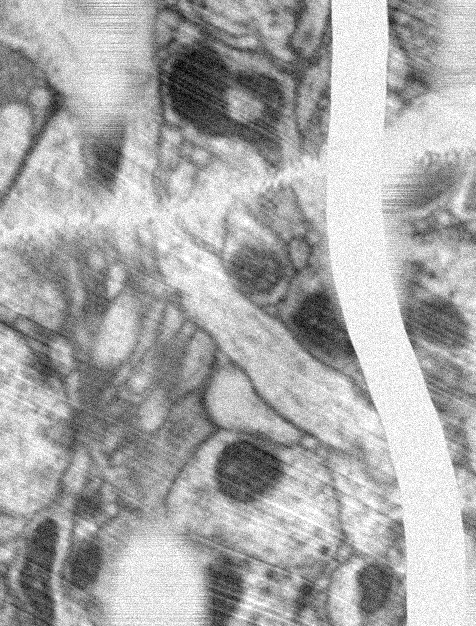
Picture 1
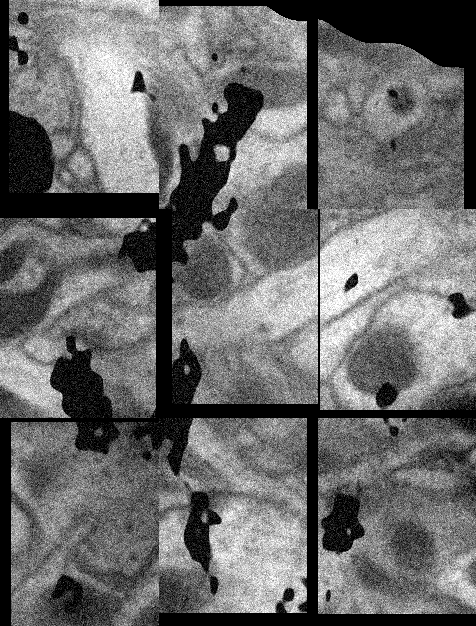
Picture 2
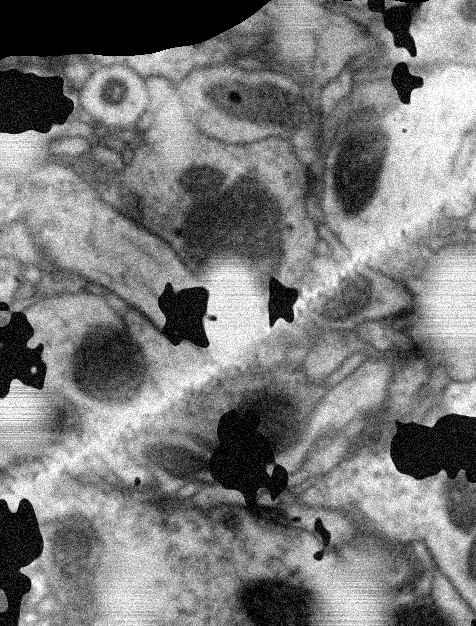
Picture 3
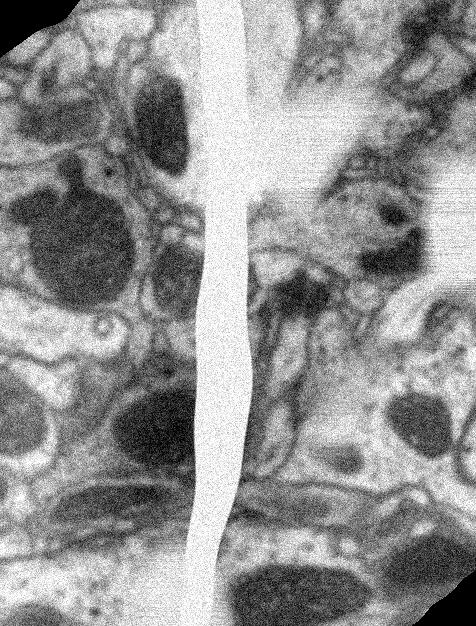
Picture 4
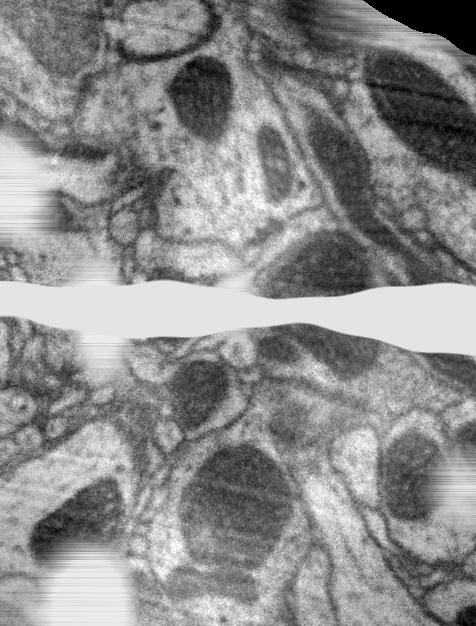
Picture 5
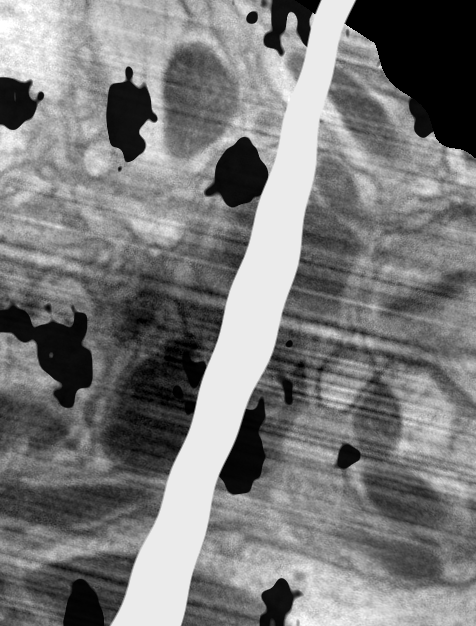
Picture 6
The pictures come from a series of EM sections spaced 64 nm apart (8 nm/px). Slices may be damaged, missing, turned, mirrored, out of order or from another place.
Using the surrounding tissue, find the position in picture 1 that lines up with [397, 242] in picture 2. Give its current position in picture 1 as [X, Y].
[369, 443]

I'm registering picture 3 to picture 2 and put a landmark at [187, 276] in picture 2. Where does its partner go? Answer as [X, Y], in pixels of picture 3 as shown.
[346, 299]

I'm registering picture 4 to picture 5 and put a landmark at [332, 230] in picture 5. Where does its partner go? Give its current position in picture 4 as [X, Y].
[252, 466]

